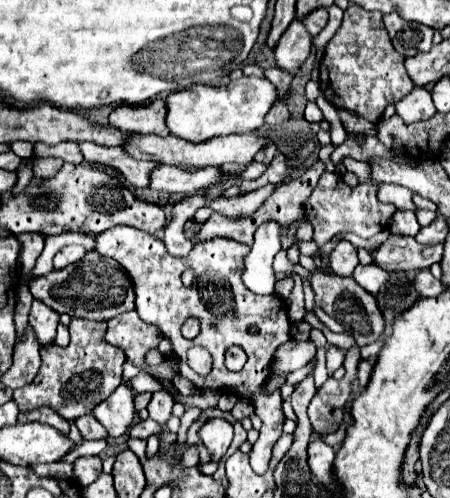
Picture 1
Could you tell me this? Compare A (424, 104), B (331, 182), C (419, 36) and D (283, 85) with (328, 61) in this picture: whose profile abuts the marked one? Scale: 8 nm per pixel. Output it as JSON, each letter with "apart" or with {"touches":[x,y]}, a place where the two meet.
{"A":{"touches":[405,95]},"B":"apart","C":{"touches":[390,38]},"D":"apart"}

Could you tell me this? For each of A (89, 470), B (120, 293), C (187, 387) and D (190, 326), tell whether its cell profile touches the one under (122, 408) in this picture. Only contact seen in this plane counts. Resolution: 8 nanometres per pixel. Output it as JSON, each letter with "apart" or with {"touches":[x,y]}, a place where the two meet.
{"A":"apart","B":"apart","C":"apart","D":"apart"}

